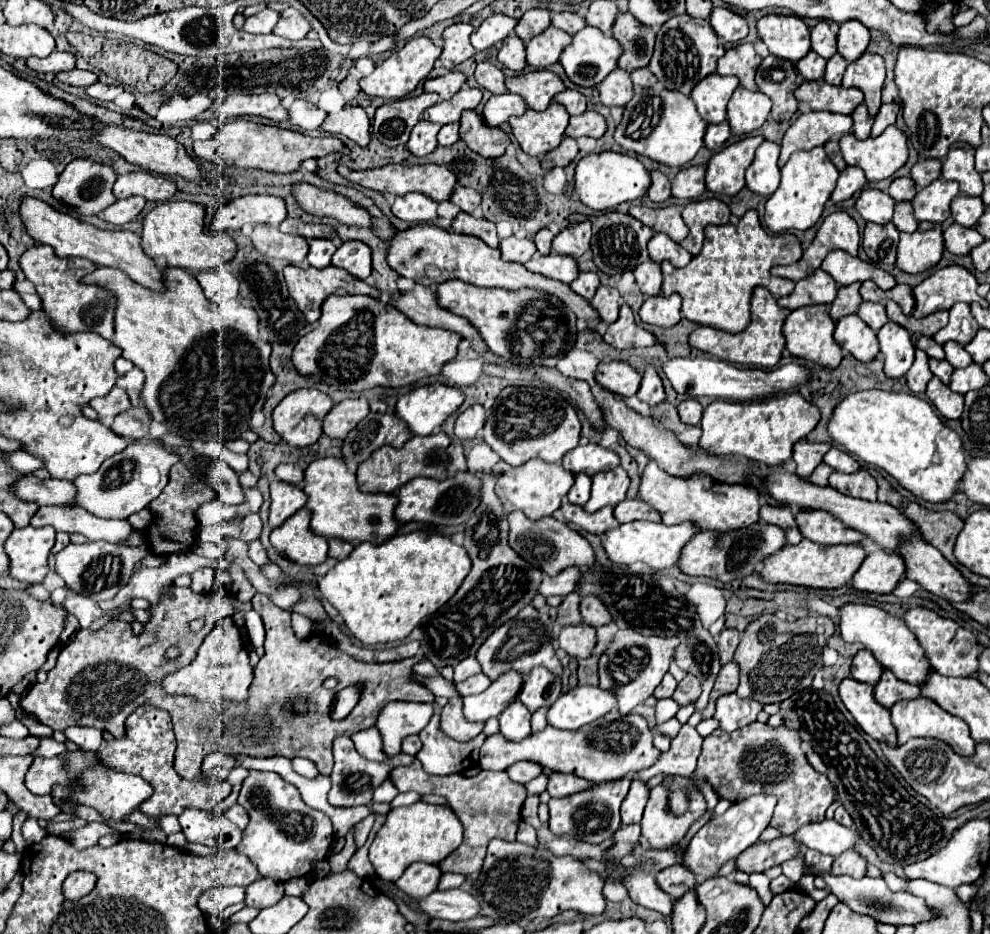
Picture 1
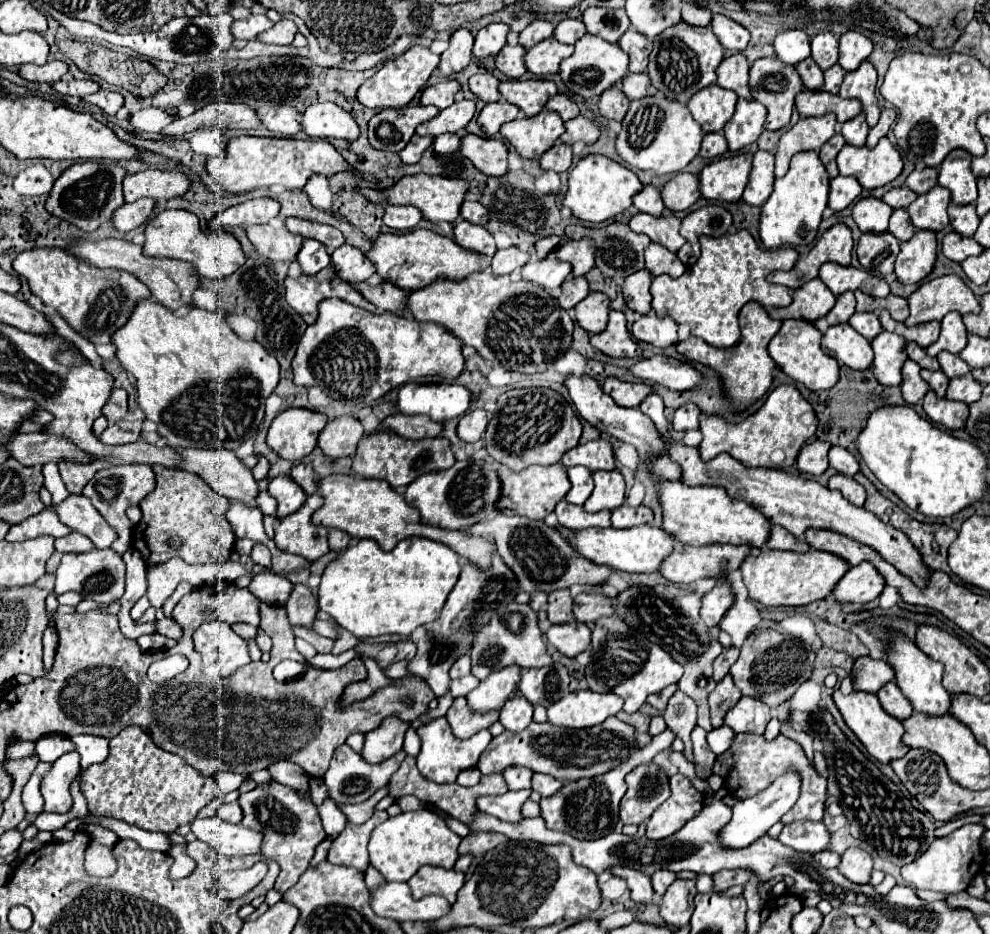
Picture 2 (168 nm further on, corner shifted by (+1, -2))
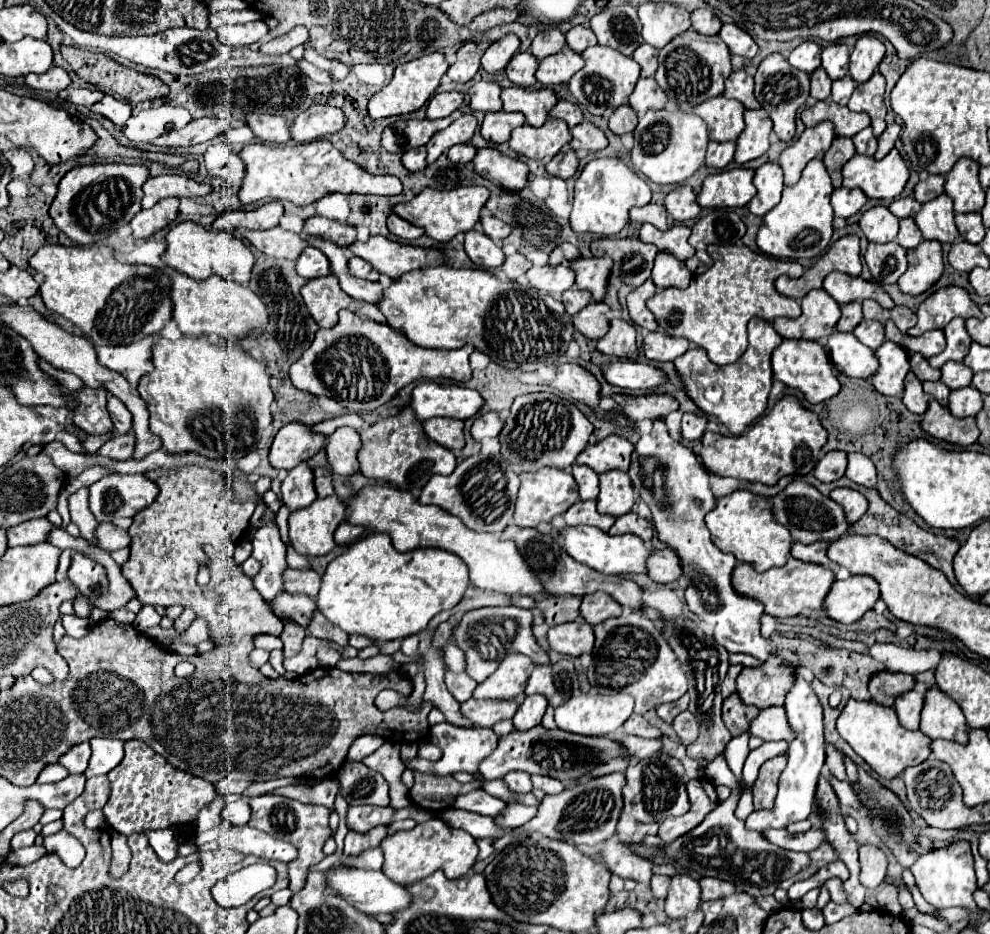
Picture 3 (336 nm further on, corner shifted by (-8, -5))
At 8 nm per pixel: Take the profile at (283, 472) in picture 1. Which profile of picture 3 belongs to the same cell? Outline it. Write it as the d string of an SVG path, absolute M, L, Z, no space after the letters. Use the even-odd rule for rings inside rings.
M314 469L314 485L316 485L316 493L320 499L328 497L334 493L334 487L332 487L332 477L330 477L330 471L328 469Z

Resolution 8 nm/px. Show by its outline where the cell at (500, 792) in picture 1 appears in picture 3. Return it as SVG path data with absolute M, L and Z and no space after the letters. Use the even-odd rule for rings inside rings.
M414 771L414 787L410 789L410 799L430 811L442 811L454 805L458 795L480 789L484 779L472 783L458 783L454 777L430 777L422 771Z

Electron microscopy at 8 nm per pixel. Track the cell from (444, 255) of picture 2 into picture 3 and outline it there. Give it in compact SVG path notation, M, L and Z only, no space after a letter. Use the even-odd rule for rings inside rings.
M372 235L366 243L350 245L352 253L366 259L376 271L390 279L400 279L404 273L426 269L430 265L444 265L444 251L432 247L414 247L398 241L390 241L382 235Z

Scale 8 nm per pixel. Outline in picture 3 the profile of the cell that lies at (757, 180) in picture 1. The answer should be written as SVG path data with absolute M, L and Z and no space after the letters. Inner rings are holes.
M764 163L756 169L754 185L758 189L756 197L750 201L748 209L754 215L766 215L778 201L784 187L782 167L778 163Z

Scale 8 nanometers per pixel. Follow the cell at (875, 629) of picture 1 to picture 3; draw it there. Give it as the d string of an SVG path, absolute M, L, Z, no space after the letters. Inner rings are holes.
M932 685L924 693L924 709L920 731L930 739L952 739L966 743L966 721L958 703L954 703L940 687Z

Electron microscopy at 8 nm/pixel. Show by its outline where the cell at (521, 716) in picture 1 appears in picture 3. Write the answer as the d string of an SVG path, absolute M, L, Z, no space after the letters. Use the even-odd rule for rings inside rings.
M528 695L524 697L524 701L520 703L516 715L514 715L514 729L518 731L528 731L534 725L538 725L544 717L548 703L542 695Z

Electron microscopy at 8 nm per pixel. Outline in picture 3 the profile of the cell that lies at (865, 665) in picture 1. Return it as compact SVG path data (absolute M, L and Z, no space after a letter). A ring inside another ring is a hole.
M880 671L876 673L870 683L868 683L868 691L872 695L874 701L882 703L882 705L892 705L894 697L898 697L900 693L908 691L910 687L914 687L914 677L906 675L906 673L890 673L890 671Z

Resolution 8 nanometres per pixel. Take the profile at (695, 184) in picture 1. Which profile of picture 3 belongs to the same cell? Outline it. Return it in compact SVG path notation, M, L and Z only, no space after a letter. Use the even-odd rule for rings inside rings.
M680 185L674 191L670 191L666 201L664 201L664 207L674 217L674 221L680 221L680 223L694 219L700 213L696 193L690 185Z

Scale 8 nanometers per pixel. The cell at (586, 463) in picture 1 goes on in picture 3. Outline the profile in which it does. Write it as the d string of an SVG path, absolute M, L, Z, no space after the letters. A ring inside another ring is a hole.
M610 435L594 445L588 445L576 459L578 465L592 467L598 475L618 469L628 471L630 467L630 455L634 451L634 445L618 435Z

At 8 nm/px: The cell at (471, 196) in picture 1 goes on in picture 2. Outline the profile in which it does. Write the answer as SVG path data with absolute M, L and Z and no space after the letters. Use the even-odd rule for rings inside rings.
M465 200L461 206L461 218L465 218L471 224L479 224L485 226L489 220L489 212L485 210L485 206L481 206L475 200Z

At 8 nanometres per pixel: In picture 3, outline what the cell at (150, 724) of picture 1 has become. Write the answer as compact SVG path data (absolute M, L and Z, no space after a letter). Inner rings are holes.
M126 741L124 751L122 763L108 773L110 797L102 807L108 825L122 835L144 833L148 829L178 829L188 821L196 821L200 809L220 797L214 783L172 767L144 741Z

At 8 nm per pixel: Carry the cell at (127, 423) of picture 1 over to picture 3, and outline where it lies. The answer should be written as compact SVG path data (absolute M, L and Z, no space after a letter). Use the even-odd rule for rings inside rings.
M126 433L126 435L114 435L110 441L106 441L98 453L110 459L130 459L134 455L134 447L136 447L136 435L134 433Z

